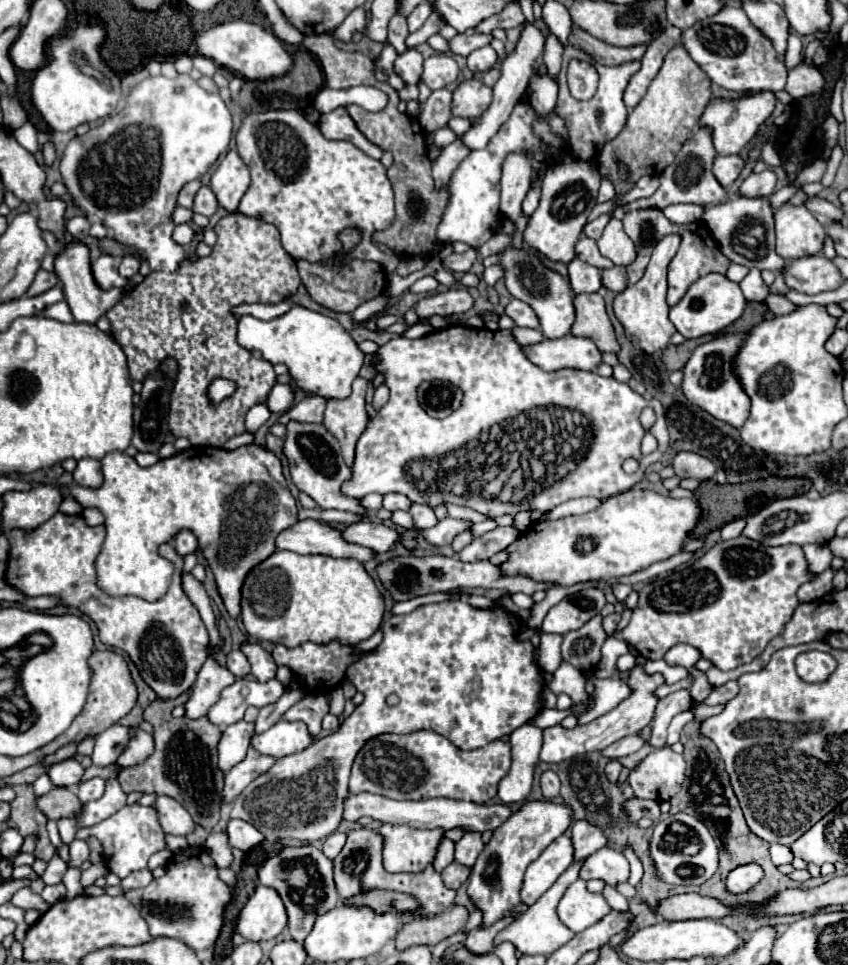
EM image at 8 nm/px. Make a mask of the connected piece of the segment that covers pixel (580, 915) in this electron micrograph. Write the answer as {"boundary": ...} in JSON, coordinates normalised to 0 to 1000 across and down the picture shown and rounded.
{"boundary":[[[682,910],[672,916],[657,939],[657,948],[665,960],[677,967],[685,966],[705,951],[719,945],[719,939],[710,931],[710,926],[696,926],[691,922],[691,912]]]}

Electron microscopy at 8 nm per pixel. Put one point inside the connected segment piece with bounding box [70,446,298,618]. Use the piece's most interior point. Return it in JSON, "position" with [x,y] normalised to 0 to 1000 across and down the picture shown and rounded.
{"position":[269,517]}

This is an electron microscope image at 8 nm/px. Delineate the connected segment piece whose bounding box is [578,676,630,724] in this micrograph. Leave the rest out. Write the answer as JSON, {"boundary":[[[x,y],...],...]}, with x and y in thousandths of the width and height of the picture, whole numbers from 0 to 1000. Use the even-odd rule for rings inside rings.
{"boundary":[[[696,701],[693,703],[700,711],[700,721],[703,721],[703,730],[696,738],[689,738],[684,740],[684,748],[686,750],[693,750],[698,748],[700,744],[719,738],[722,734],[726,734],[738,721],[743,721],[743,713],[738,711],[736,705],[731,705],[729,701],[722,701],[722,703],[703,703],[703,701]]]}

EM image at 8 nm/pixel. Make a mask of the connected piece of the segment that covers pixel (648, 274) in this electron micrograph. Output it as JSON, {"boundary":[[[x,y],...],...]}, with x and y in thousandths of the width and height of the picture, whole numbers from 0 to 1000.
{"boundary":[[[790,242],[790,245],[783,245],[774,257],[771,257],[771,263],[767,267],[767,274],[759,282],[759,286],[750,292],[750,294],[743,294],[736,303],[731,303],[726,309],[724,309],[724,325],[726,330],[731,332],[731,336],[736,338],[738,342],[738,350],[752,359],[755,363],[759,363],[762,367],[771,367],[771,365],[778,365],[788,359],[790,354],[790,348],[797,344],[795,336],[790,334],[788,330],[788,321],[790,317],[785,315],[785,298],[788,298],[788,290],[785,290],[785,280],[788,280],[788,274],[790,269],[797,265],[800,261],[800,255],[802,255],[802,245],[800,242]]]}

